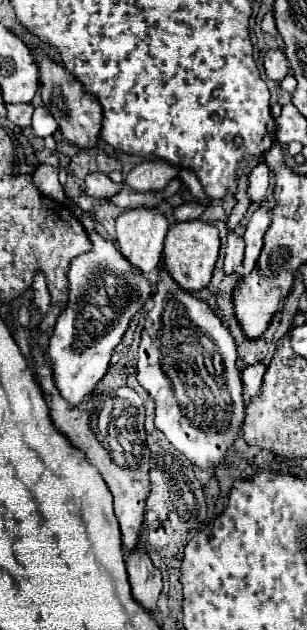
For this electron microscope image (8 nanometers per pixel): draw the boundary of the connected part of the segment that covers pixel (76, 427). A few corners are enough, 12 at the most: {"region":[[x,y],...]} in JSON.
{"region":[[119,387],[69,407],[53,395],[51,419],[113,493],[125,553],[141,539],[151,493],[145,407]]}

